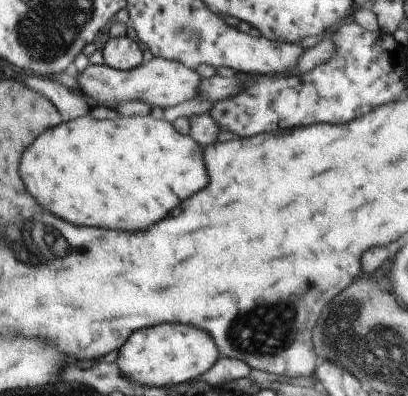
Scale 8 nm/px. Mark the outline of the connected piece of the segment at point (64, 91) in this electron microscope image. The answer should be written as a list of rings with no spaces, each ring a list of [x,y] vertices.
[[[20,71],[16,77],[17,80],[23,82],[27,87],[42,93],[48,97],[61,112],[63,121],[74,120],[83,116],[88,116],[92,111],[89,107],[89,101],[86,97],[61,83],[53,83],[42,76],[26,74]]]

